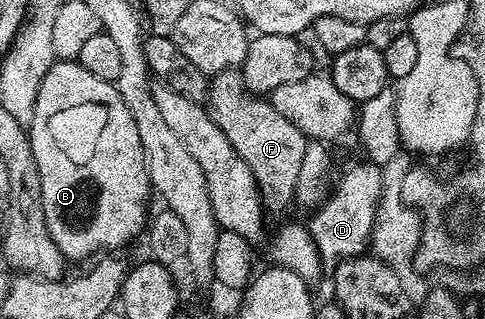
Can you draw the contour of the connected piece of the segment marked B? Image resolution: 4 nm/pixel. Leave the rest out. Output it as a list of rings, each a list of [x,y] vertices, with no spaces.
[[[57,59],[38,87],[30,136],[38,179],[42,183],[42,211],[46,215],[46,227],[50,239],[58,243],[58,251],[62,251],[65,259],[80,261],[91,253],[116,251],[112,249],[122,248],[131,237],[145,232],[150,217],[148,168],[134,115],[130,115],[126,103],[122,103],[122,95],[118,95],[113,82],[90,75],[90,71],[75,59]]]

